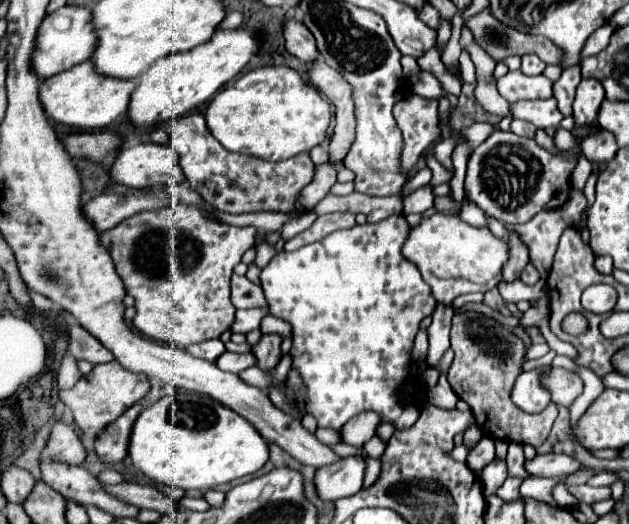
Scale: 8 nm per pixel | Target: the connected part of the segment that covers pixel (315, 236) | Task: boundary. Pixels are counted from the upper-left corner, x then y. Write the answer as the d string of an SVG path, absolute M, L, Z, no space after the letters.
M334 212L334 214L322 214L318 216L318 220L314 222L314 226L310 226L308 230L300 232L296 238L288 240L288 250L298 250L304 244L312 244L318 242L322 238L326 238L328 234L342 230L342 228L352 228L356 224L354 214L348 212Z

